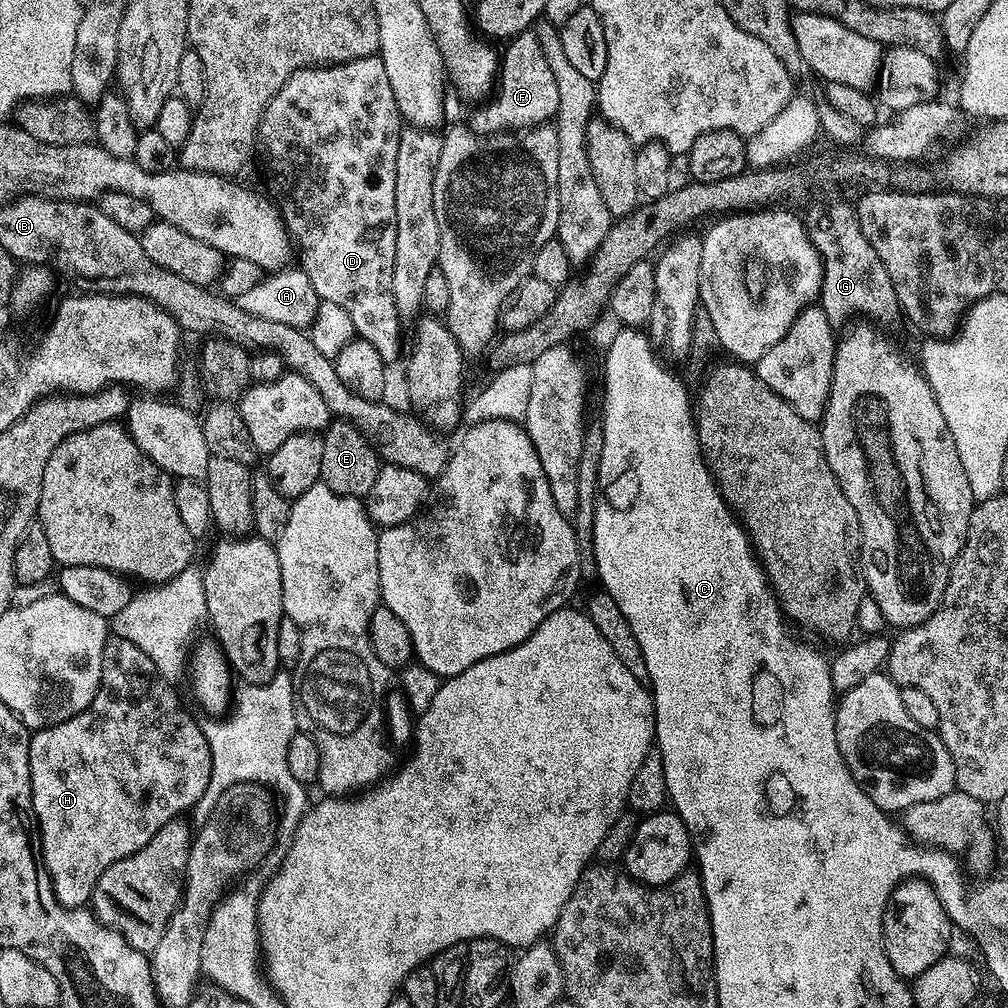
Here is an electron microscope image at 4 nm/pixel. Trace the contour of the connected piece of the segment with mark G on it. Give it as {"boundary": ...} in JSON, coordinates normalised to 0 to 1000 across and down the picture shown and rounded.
{"boundary":[[[825,198],[822,202],[810,202],[803,208],[802,214],[797,215],[797,219],[804,240],[812,248],[817,265],[812,304],[819,312],[819,315],[823,315],[825,322],[840,322],[846,315],[860,315],[871,319],[894,313],[883,272],[879,272],[879,264],[875,264],[875,256],[871,256],[867,244],[859,240],[859,232],[855,232],[851,212],[844,201]]]}

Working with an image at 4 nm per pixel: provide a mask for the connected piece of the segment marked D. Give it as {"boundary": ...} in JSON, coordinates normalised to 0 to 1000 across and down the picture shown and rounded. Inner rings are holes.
{"boundary":[[[376,55],[360,56],[354,60],[345,60],[341,63],[327,63],[313,67],[297,67],[272,93],[272,97],[264,105],[258,118],[258,127],[254,130],[256,151],[262,154],[262,163],[266,166],[265,189],[272,195],[281,215],[286,232],[296,247],[296,265],[308,276],[308,284],[317,293],[318,298],[332,300],[339,304],[343,312],[347,312],[347,319],[351,319],[353,333],[367,339],[371,347],[375,347],[379,359],[383,363],[397,353],[397,321],[399,314],[395,312],[395,304],[391,304],[391,288],[389,273],[391,272],[391,248],[393,247],[393,205],[391,204],[391,169],[395,165],[395,141],[399,130],[399,116],[391,101],[391,89],[387,89],[387,77],[383,77],[383,65]]]}

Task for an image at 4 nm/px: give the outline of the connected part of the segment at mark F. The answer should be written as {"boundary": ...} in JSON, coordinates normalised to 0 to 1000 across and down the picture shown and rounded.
{"boundary":[[[531,31],[515,32],[503,41],[504,48],[494,60],[494,78],[486,97],[475,104],[476,107],[462,119],[464,126],[472,131],[506,131],[530,127],[533,123],[543,123],[554,109],[554,85],[546,70],[546,62],[538,54]]]}

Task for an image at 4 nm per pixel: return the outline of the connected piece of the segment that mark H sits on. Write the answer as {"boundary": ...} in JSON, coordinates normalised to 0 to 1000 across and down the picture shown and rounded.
{"boundary":[[[111,629],[108,630],[105,641],[101,645],[101,673],[89,700],[85,700],[85,704],[73,708],[73,712],[65,712],[62,716],[51,718],[49,722],[42,722],[31,727],[30,780],[32,781],[32,799],[36,809],[36,818],[40,820],[40,842],[44,848],[44,858],[48,864],[48,870],[52,872],[52,882],[56,888],[56,894],[63,901],[84,900],[90,894],[91,884],[97,871],[101,871],[103,864],[114,853],[120,853],[141,843],[141,839],[145,839],[145,835],[149,835],[149,831],[153,831],[153,827],[157,827],[157,823],[161,823],[161,819],[165,819],[170,813],[183,808],[179,806],[185,805],[186,802],[187,805],[193,803],[194,797],[206,783],[210,767],[210,753],[208,752],[208,742],[202,731],[202,723],[197,717],[194,719],[193,712],[183,703],[178,688],[171,683],[173,683],[172,680],[163,675],[145,648],[142,648],[132,637],[127,637],[124,633]]]}

